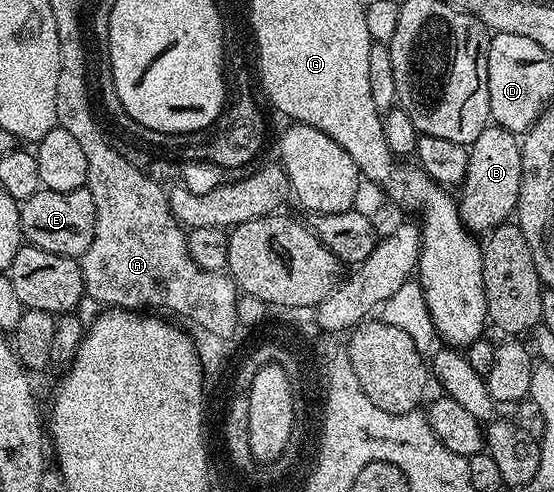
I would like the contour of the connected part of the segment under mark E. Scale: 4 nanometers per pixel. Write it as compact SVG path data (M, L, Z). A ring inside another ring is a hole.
M40 187L36 193L29 195L29 199L25 199L19 206L19 218L21 219L21 227L23 228L23 240L28 245L36 245L45 251L53 251L53 255L65 255L66 257L80 258L85 251L89 251L89 243L93 243L93 235L95 234L95 208L93 207L93 195L85 187L77 191L53 191L52 189L44 189Z

